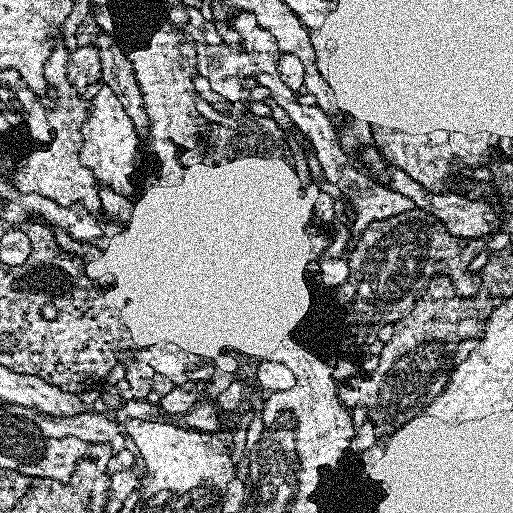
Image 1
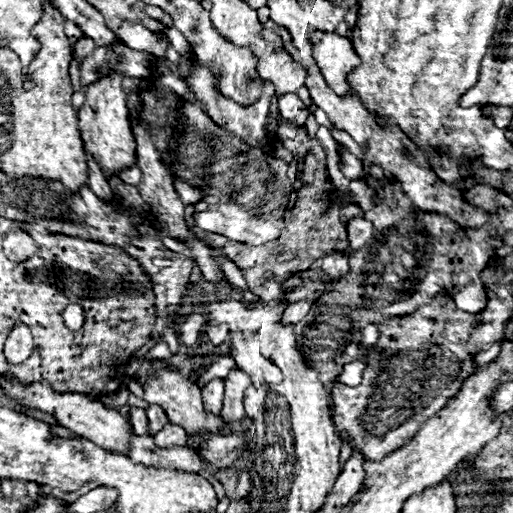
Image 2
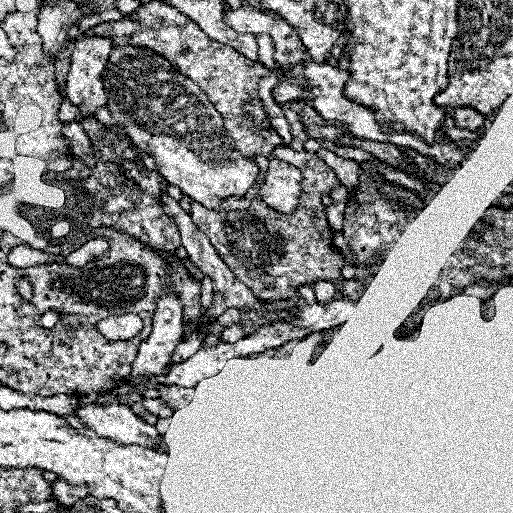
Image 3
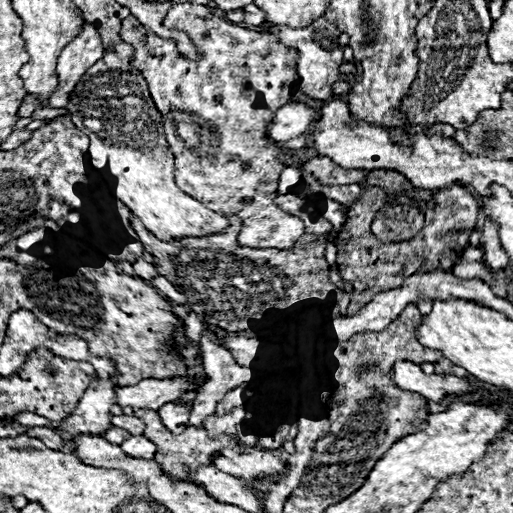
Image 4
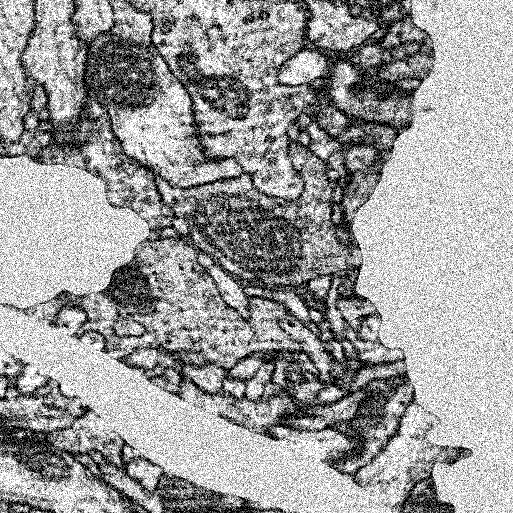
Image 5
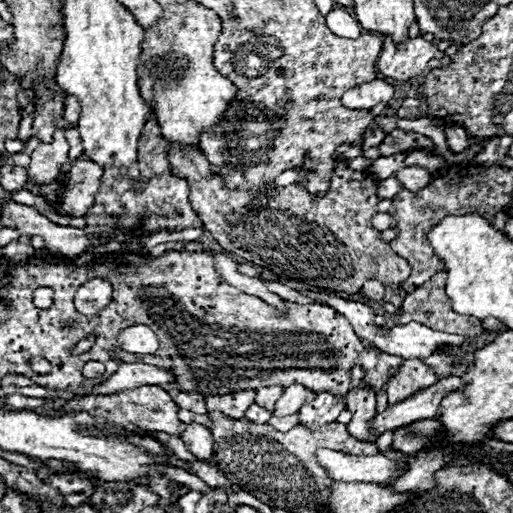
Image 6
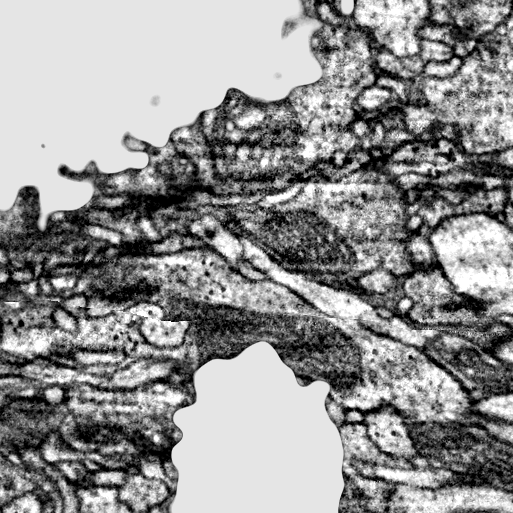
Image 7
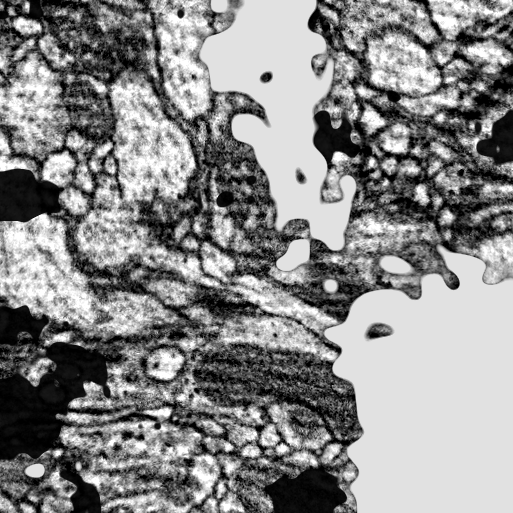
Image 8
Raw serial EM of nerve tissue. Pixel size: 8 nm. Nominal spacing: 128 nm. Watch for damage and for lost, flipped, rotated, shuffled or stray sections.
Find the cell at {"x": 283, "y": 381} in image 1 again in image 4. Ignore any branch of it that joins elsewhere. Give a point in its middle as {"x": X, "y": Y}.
{"x": 227, "y": 425}

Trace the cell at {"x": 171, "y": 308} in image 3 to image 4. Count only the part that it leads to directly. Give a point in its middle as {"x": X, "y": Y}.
{"x": 91, "y": 417}

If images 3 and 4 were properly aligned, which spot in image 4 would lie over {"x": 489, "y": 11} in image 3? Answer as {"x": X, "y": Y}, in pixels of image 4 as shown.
{"x": 453, "y": 36}

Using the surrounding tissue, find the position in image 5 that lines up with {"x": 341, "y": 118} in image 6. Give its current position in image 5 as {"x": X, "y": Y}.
{"x": 288, "y": 101}

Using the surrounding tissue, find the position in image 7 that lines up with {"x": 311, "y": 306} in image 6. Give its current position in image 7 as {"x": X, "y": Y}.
{"x": 293, "y": 297}

